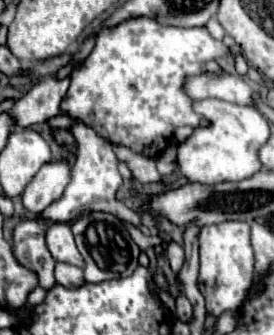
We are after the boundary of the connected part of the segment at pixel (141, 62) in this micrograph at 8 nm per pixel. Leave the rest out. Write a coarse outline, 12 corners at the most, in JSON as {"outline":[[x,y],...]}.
{"outline":[[152,18],[102,28],[62,112],[156,158],[204,124],[184,80],[228,46]]}

